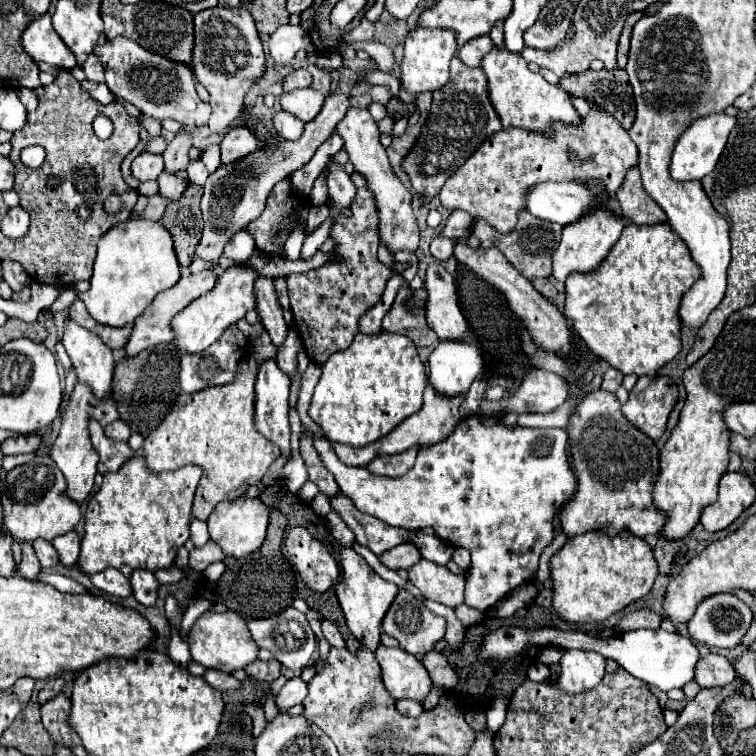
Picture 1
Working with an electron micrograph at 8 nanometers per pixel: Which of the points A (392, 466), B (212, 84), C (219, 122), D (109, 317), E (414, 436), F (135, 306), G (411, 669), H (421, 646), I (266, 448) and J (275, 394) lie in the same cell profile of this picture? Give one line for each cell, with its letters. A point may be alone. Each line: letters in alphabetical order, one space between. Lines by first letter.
A
B C
D F
E
G
H
I
J

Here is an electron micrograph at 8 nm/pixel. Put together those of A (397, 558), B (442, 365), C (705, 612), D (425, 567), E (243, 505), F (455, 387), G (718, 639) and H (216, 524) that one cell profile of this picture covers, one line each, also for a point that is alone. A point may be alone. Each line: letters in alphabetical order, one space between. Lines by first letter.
A
B F
C G
D
E H

